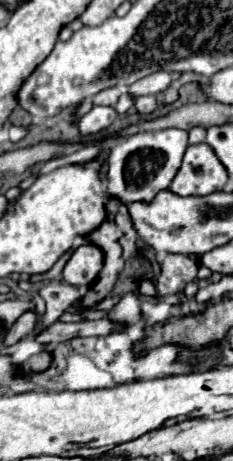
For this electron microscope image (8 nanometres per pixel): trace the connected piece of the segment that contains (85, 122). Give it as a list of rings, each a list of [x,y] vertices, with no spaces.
[[[94,106],[88,114],[84,114],[78,122],[78,130],[82,136],[94,136],[104,132],[116,118],[114,108],[110,106]]]

